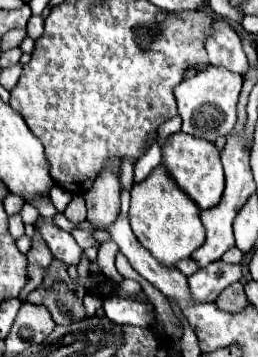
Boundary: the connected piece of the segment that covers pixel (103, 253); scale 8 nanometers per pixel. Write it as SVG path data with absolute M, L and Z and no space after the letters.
M104 241L104 243L100 243L100 249L98 249L98 267L100 267L100 271L106 275L106 277L110 277L110 279L114 279L116 283L120 283L122 281L122 277L120 277L120 273L116 271L116 267L114 267L114 257L116 257L116 253L118 253L120 249L116 247L116 243L114 241Z

